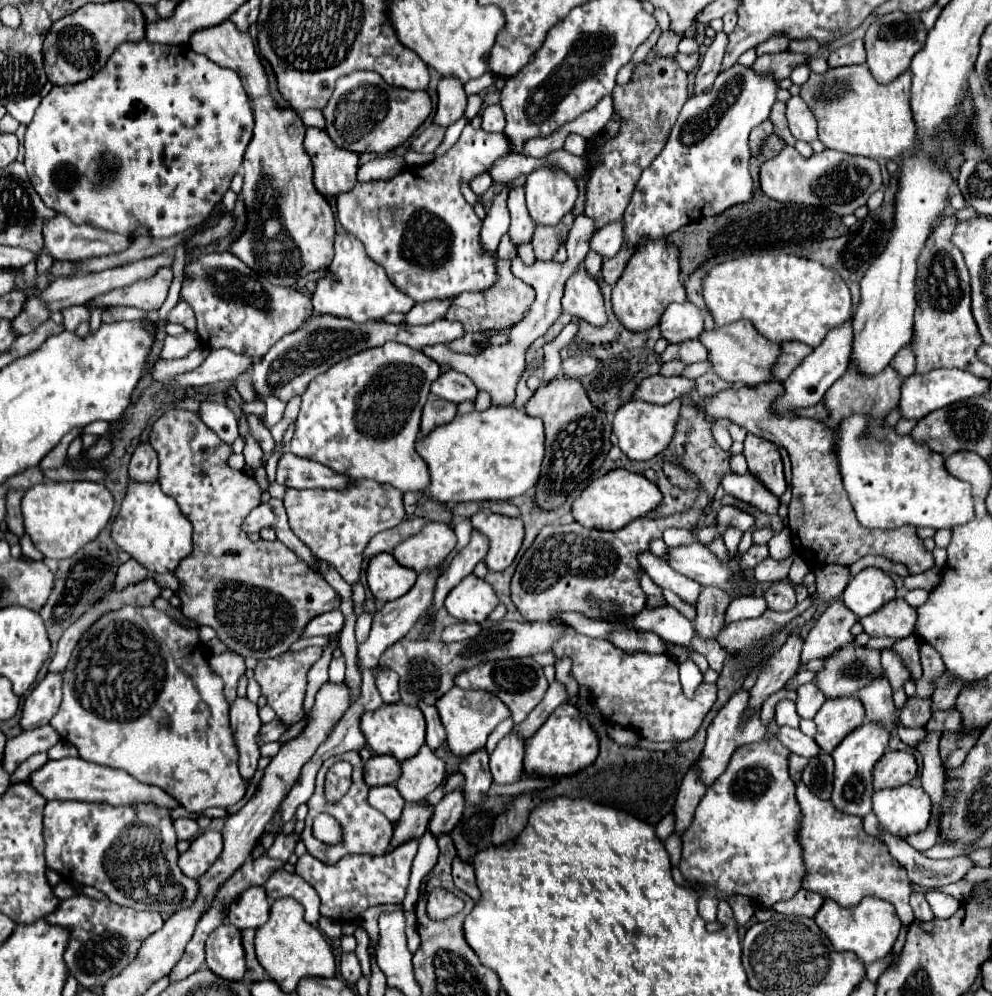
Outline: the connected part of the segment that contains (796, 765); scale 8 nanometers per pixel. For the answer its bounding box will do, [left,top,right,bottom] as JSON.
[789,754,809,782]

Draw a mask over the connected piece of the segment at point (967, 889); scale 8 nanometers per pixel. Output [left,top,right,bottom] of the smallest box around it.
[936,879,973,902]

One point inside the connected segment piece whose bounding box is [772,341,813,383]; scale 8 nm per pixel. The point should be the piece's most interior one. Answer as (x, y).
(793, 352)

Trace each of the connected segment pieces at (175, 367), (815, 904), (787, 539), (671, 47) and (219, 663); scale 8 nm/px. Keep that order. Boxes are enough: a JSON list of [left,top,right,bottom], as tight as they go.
[[151,346,211,382],[773,890,823,918],[769,528,793,558],[655,28,685,56],[209,654,245,704]]

